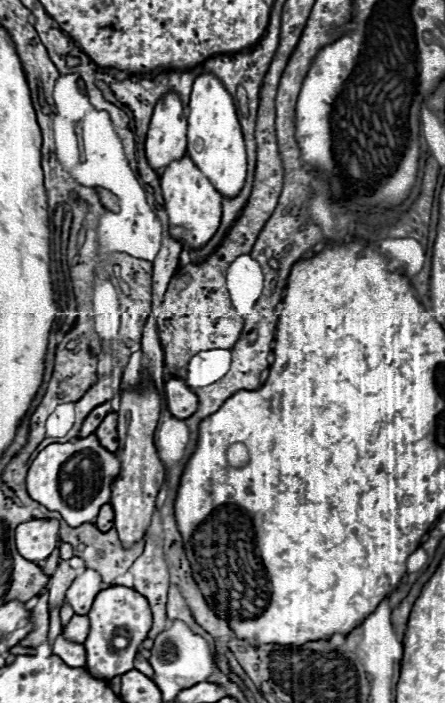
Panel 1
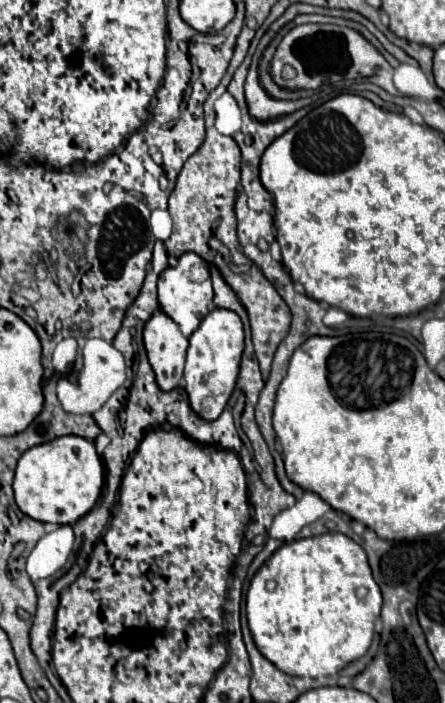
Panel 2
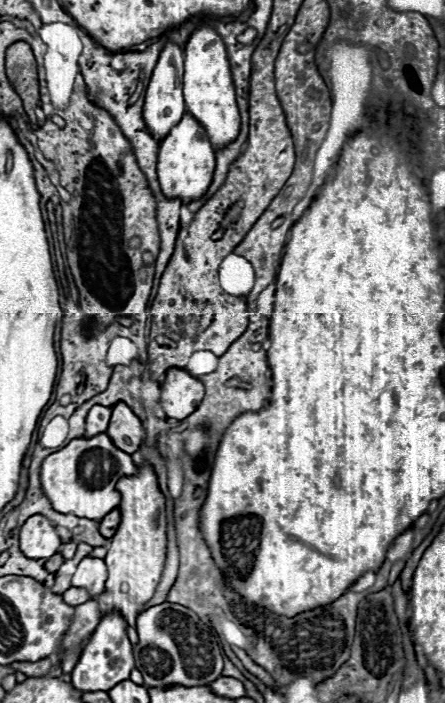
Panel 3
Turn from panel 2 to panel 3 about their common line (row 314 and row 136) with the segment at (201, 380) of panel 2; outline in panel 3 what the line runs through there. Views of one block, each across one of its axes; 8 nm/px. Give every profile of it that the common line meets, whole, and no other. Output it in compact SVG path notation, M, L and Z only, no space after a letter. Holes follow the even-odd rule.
M204 24L192 32L184 54L186 110L202 124L214 150L222 150L232 144L240 132L240 112L236 106L236 92L224 42L208 24Z

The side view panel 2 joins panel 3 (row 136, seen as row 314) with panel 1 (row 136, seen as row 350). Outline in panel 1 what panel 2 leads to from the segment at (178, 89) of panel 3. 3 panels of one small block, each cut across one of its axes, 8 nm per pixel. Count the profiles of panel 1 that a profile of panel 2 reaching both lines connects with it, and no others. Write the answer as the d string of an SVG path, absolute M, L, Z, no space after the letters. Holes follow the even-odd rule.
M166 94L154 108L146 134L146 158L154 170L164 170L186 154L186 112L176 94Z

